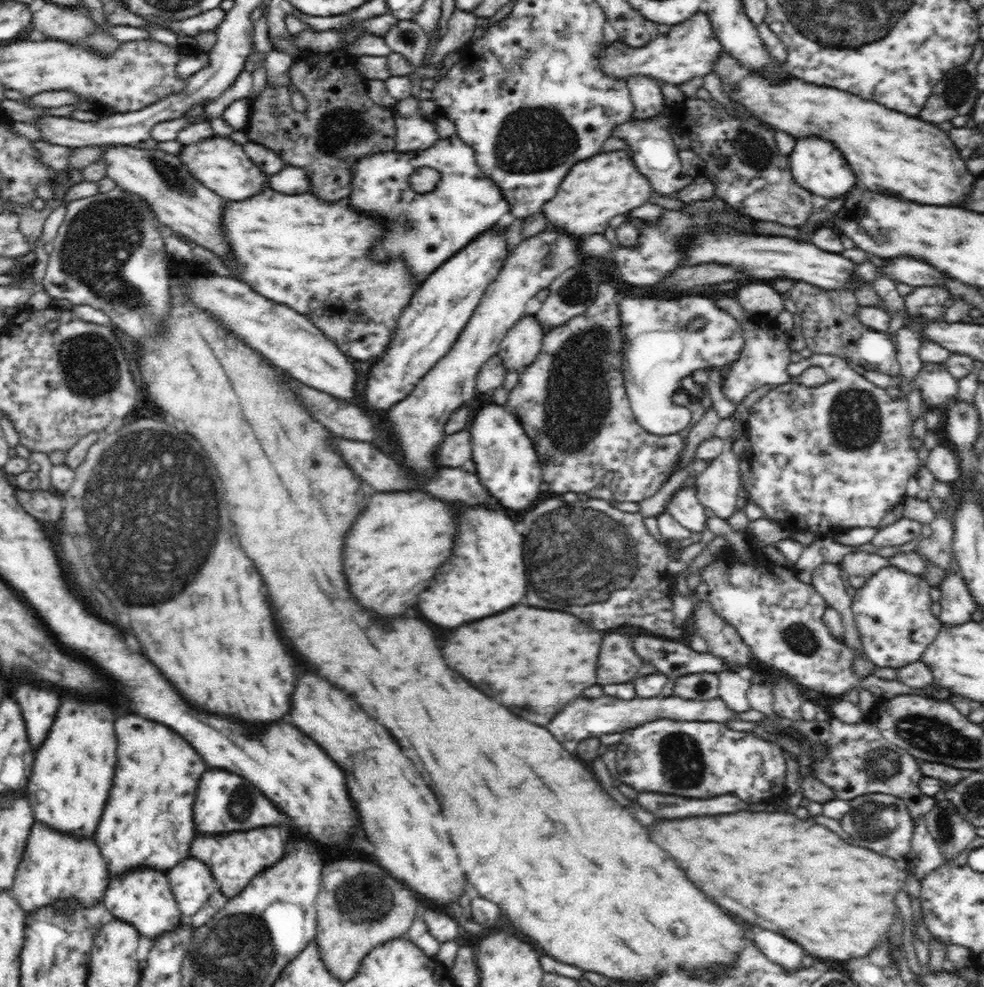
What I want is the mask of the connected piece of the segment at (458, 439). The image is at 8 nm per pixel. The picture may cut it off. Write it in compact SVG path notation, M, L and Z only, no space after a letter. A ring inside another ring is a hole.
M469 428L444 436L436 454L440 466L462 467L466 460L473 458Z

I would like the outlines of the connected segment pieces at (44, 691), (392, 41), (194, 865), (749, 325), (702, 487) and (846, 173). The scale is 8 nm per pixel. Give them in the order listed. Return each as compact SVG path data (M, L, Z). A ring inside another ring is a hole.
M20 684L14 692L22 708L22 716L28 730L28 740L32 742L32 750L36 752L42 746L42 740L48 736L48 730L54 722L56 710L60 706L58 692L50 688L40 688L32 684Z
M414 19L398 20L383 38L391 52L406 56L415 70L423 66L428 48L427 35Z
M189 857L167 872L174 899L183 918L194 915L218 890L210 868Z
M774 315L755 316L740 321L744 349L740 359L732 364L728 378L723 382L723 392L730 402L740 403L748 394L765 385L782 385L793 382L787 369L792 364L789 332L782 330Z
M728 440L722 452L710 460L706 470L694 478L693 489L699 503L721 519L728 519L737 511L740 460L732 453Z
M796 138L792 147L792 155L788 158L793 179L811 193L828 200L836 200L850 192L852 186L858 183L848 161L830 142L820 138Z

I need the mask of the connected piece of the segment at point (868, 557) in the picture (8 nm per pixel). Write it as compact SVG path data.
M856 551L845 557L848 578L850 586L860 589L867 580L881 568L890 566L889 558L882 557L876 553L866 553L865 551Z

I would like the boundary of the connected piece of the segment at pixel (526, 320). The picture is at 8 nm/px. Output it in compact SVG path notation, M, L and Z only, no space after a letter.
M535 315L522 316L500 343L500 359L507 371L520 373L531 366L540 353L544 330Z

